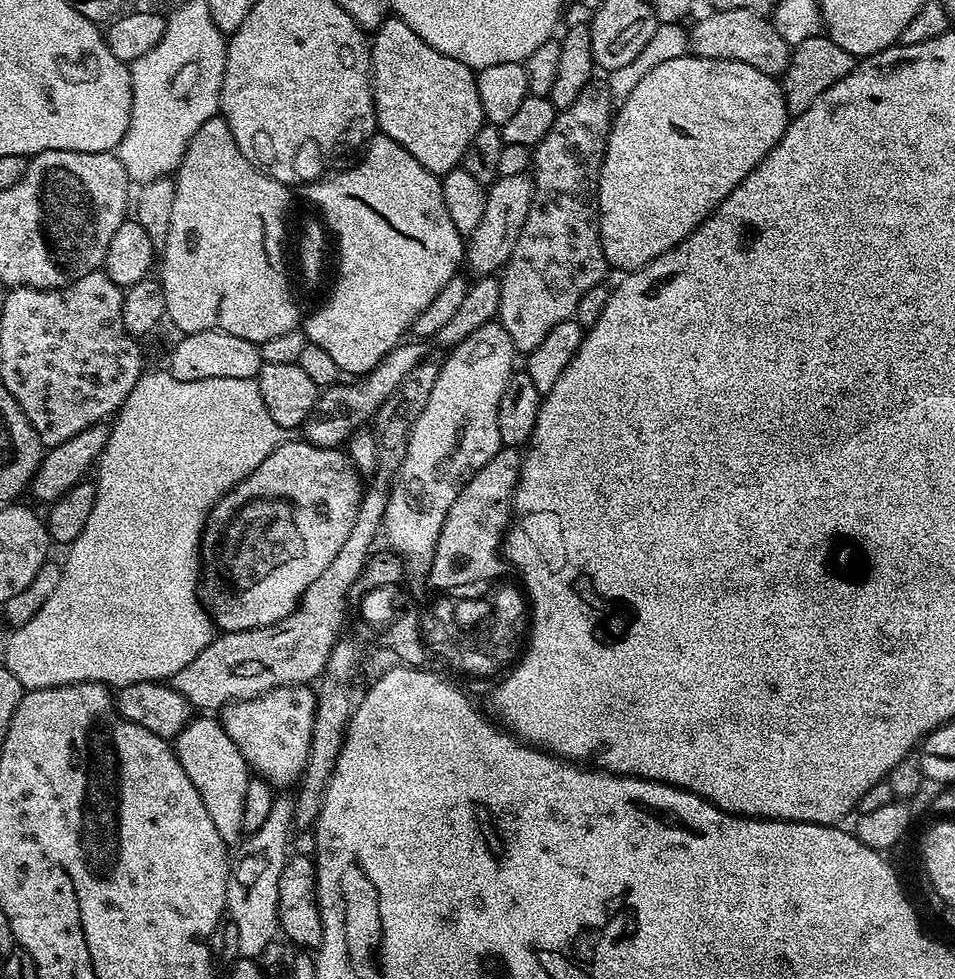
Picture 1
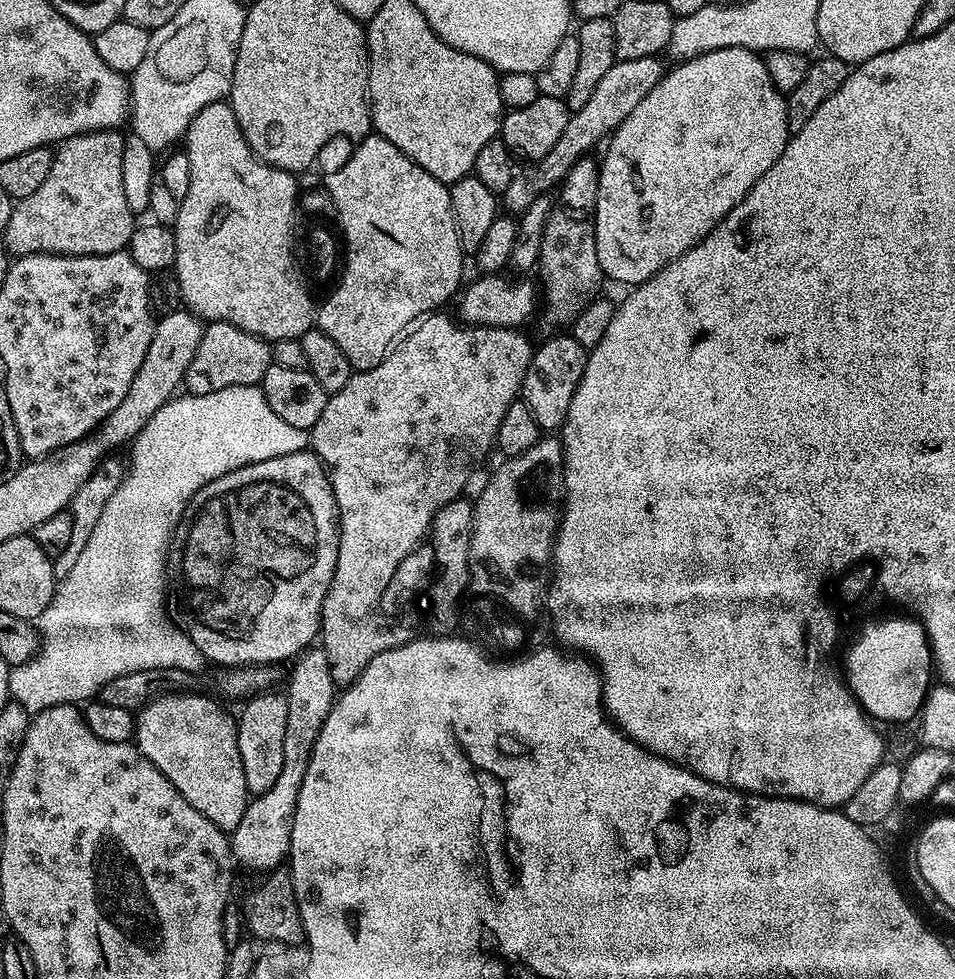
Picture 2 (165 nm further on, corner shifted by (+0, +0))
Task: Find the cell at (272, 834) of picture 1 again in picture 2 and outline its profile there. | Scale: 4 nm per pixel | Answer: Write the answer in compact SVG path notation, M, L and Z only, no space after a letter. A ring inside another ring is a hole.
M312 646L300 653L292 673L288 676L286 695L286 738L282 745L282 771L278 774L274 786L266 790L266 794L252 796L246 806L246 814L242 814L242 822L230 834L232 858L237 865L249 868L252 872L267 874L274 868L281 867L287 861L290 850L290 830L292 829L292 815L298 806L298 790L302 790L302 778L306 778L306 766L310 766L310 754L314 750L314 742L318 742L318 734L322 730L326 718L332 713L334 697L337 695L337 685L332 683L330 663L320 646Z

